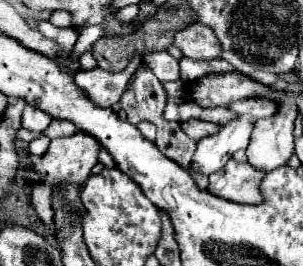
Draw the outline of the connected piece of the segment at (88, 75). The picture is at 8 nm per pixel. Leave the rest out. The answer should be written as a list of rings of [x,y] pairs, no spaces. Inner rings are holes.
[[[135,55],[130,58],[130,63],[122,72],[105,72],[99,68],[93,70],[81,70],[75,74],[75,82],[79,88],[87,92],[87,96],[101,108],[111,108],[115,102],[119,102],[121,94],[125,92],[127,84],[141,64],[141,57]]]

